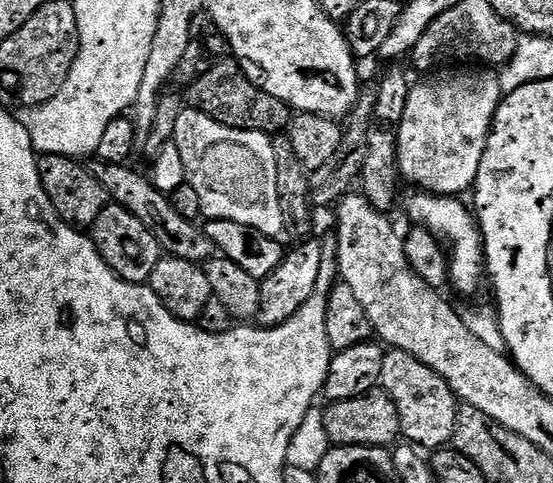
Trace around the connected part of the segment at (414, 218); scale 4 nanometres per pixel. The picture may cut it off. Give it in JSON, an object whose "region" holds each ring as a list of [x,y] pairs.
{"region":[[[416,192],[408,202],[408,218],[413,227],[429,230],[445,243],[456,245],[450,250],[450,282],[453,287],[456,285],[462,293],[468,294],[472,290],[472,282],[478,281],[480,274],[482,278],[482,239],[473,211],[469,207],[467,210],[460,201],[456,196]]]}

